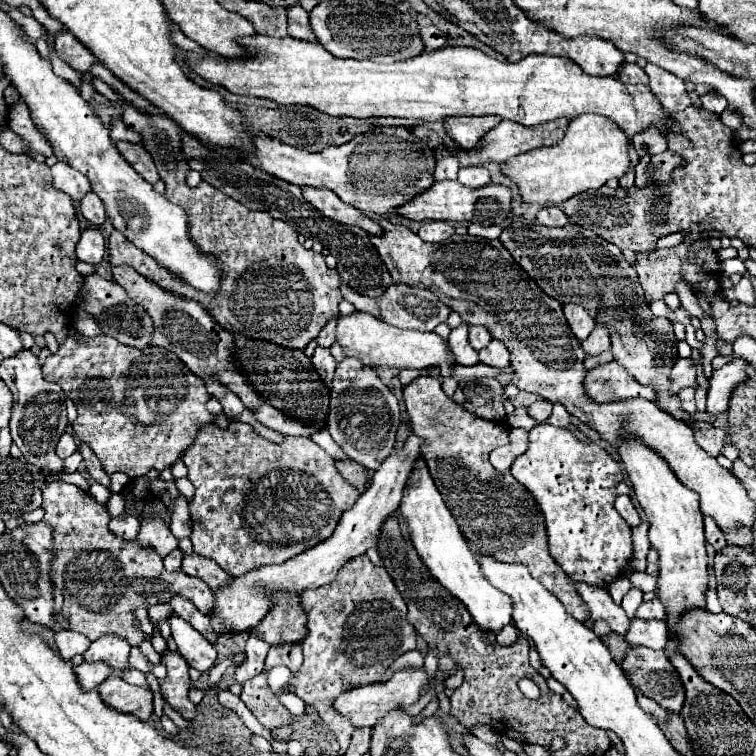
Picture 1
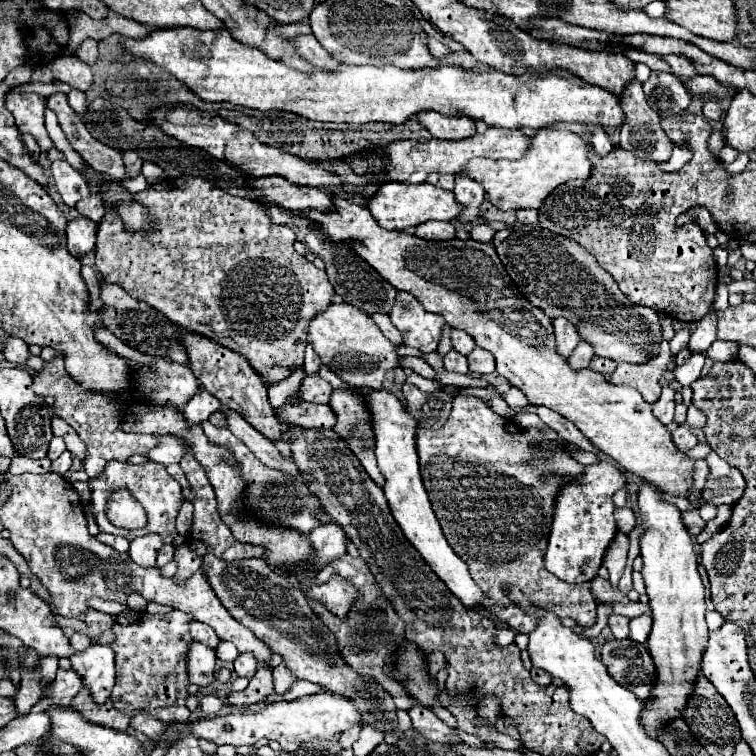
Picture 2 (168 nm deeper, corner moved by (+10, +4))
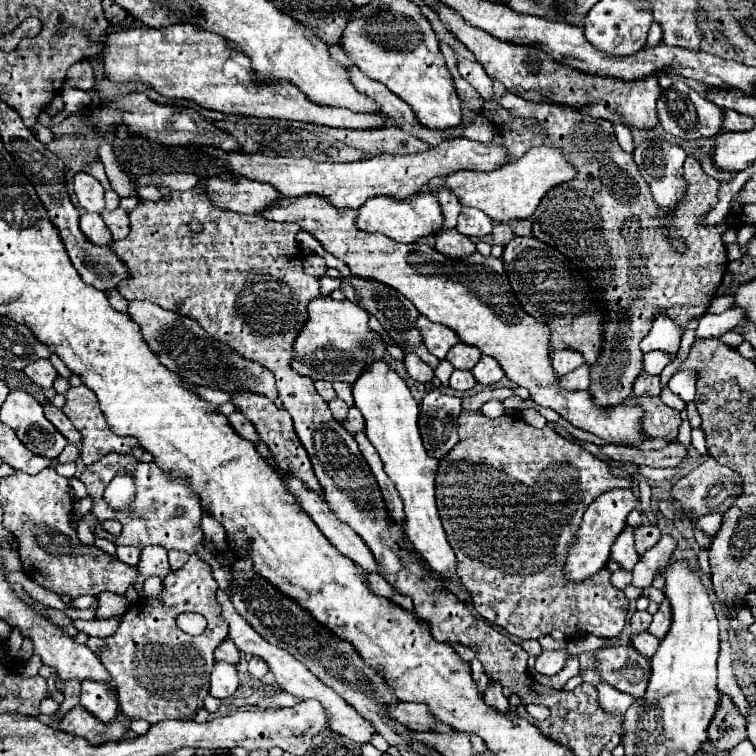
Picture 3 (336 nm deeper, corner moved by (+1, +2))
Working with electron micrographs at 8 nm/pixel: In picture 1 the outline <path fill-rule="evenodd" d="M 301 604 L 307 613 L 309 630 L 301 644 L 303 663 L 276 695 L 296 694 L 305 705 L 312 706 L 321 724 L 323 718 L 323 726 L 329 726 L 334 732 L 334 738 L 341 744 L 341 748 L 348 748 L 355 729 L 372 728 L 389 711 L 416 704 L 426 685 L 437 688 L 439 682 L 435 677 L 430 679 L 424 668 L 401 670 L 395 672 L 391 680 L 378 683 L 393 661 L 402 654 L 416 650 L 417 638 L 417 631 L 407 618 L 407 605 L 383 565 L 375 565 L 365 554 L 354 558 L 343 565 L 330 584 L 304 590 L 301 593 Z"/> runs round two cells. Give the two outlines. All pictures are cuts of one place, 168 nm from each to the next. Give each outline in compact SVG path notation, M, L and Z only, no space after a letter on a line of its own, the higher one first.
M365 554L354 558L343 565L335 579L330 584L319 588L307 589L301 593L301 604L308 617L308 636L305 637L303 646L303 663L299 671L292 674L289 682L280 688L276 695L285 693L296 694L305 705L312 706L318 713L318 718L323 726L329 726L334 732L334 738L341 744L341 748L348 748L354 728L348 719L332 709L335 698L347 689L366 683L378 683L380 677L386 673L402 654L416 650L417 631L407 618L408 608L397 591L392 578L389 577L383 565L375 565Z
M408 668L395 672L391 680L384 683L366 683L366 685L358 685L352 689L347 689L342 694L339 694L332 703L332 709L336 713L341 714L344 719L348 719L354 728L372 728L378 720L389 714L389 711L407 707L410 704L416 704L422 691L426 685L431 685L431 688L437 688L439 682L435 677L428 677L424 668Z

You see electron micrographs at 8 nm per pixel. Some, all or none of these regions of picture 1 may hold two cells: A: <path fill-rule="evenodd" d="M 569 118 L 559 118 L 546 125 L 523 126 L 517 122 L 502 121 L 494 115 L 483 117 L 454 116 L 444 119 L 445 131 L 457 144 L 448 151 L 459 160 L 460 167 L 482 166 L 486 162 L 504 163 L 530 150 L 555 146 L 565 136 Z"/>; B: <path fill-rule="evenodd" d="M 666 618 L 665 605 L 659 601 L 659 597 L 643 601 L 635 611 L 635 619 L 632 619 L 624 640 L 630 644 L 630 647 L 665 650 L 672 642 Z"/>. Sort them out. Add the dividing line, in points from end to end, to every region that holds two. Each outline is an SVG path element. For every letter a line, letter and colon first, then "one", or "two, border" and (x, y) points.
A: two, border (502, 121), (496, 124), (475, 147), (471, 149), (457, 147)
B: two, border (635, 619), (654, 618), (665, 621)

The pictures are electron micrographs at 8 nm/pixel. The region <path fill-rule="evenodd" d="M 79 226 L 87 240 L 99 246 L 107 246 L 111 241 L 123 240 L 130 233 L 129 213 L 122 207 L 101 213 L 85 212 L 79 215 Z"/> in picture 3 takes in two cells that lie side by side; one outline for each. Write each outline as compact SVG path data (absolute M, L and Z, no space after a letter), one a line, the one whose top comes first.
M117 207L112 211L104 210L101 212L102 219L107 228L111 231L112 241L123 240L130 233L129 213L122 207Z
M85 212L79 215L79 226L87 240L99 246L107 246L112 241L112 234L102 219L101 213Z

